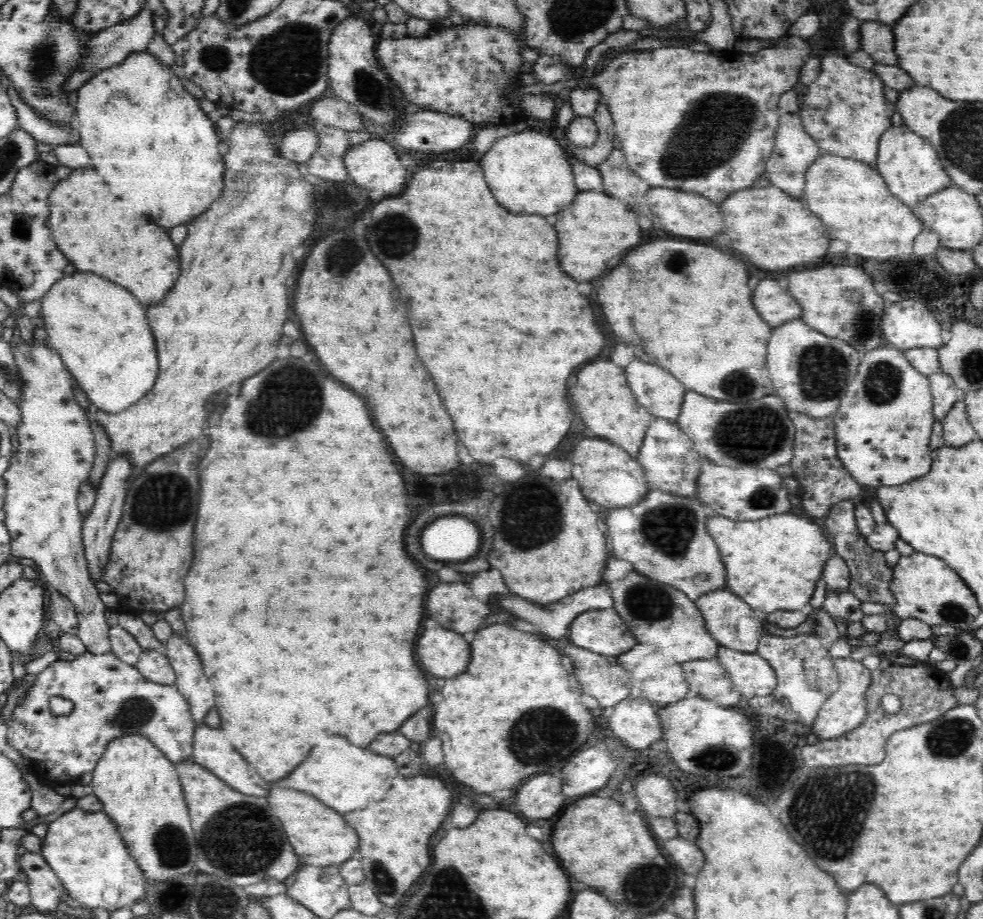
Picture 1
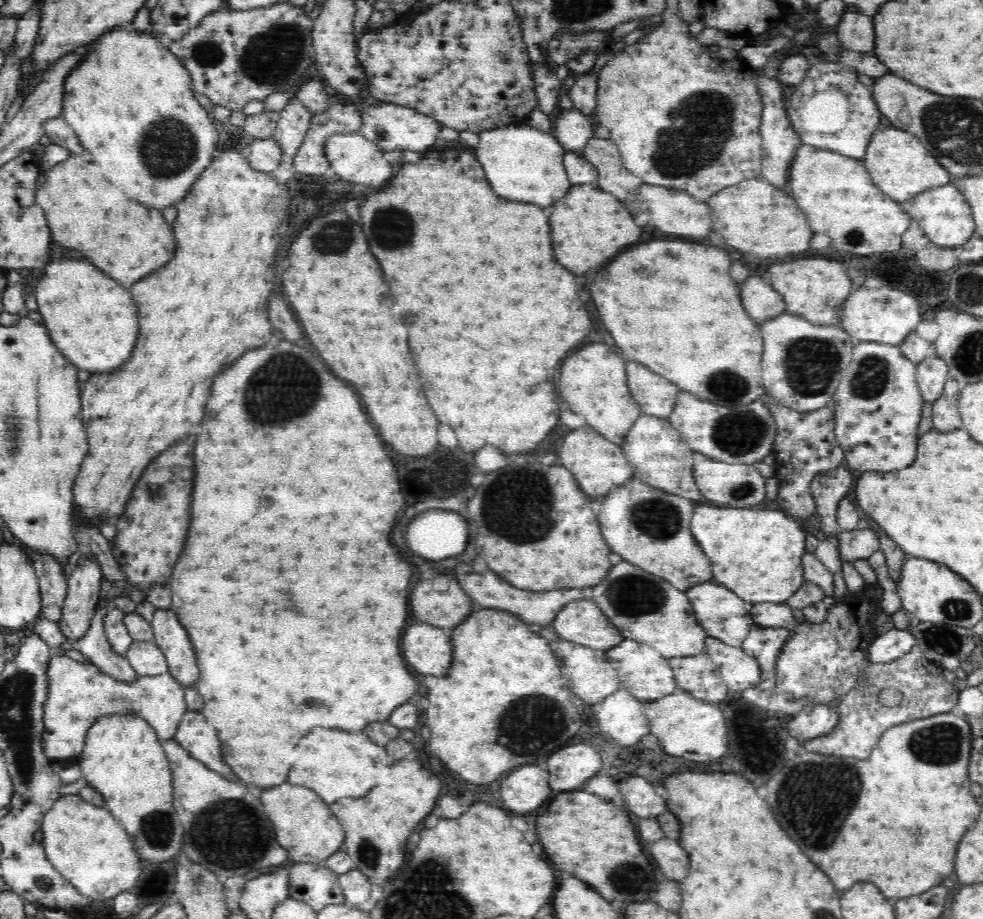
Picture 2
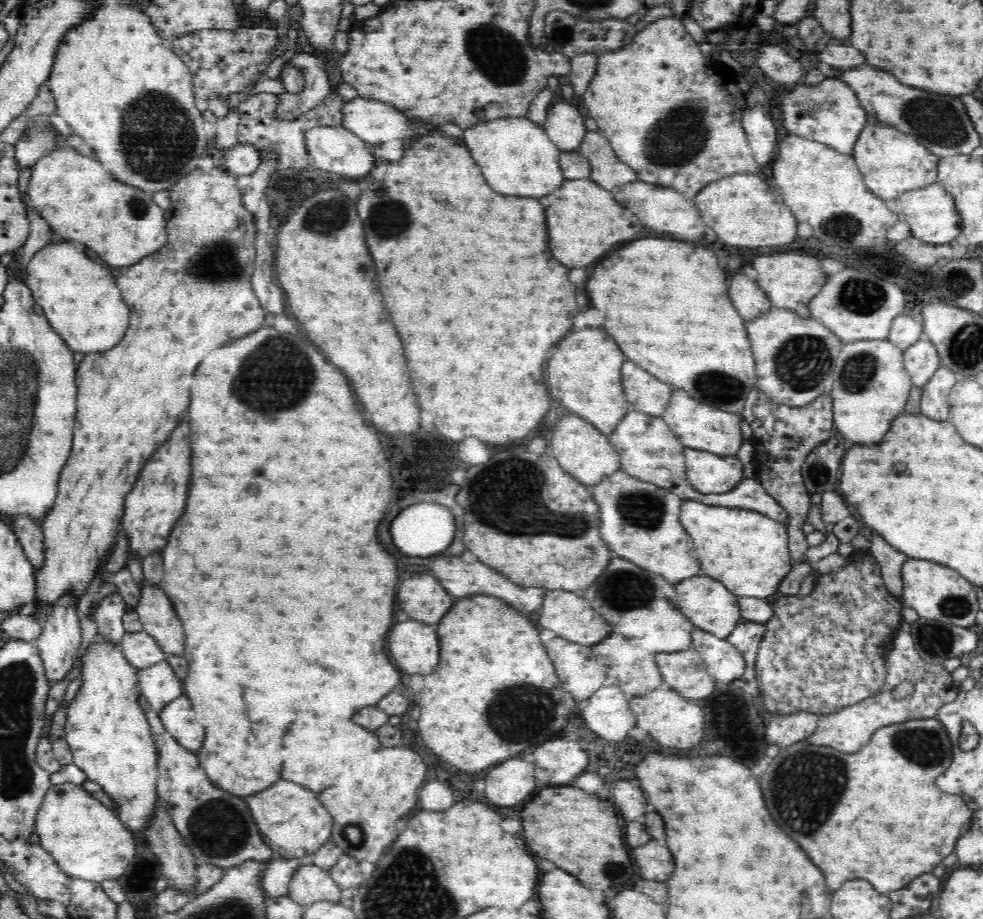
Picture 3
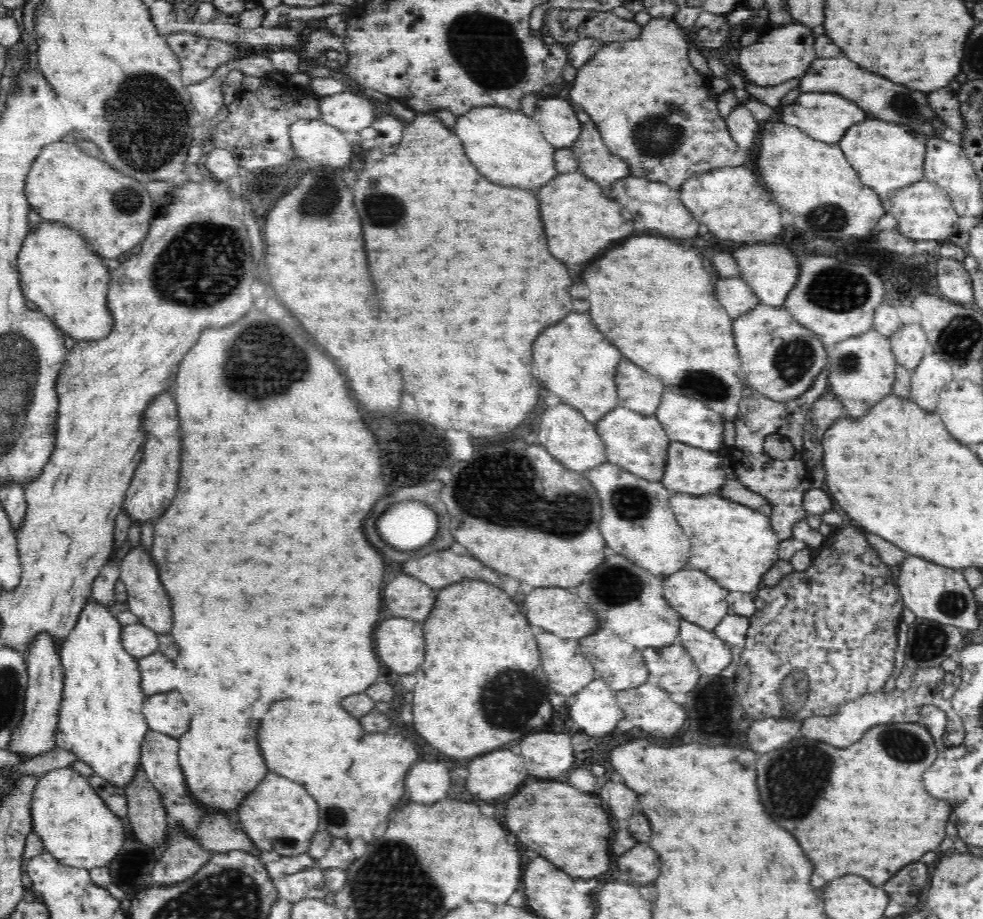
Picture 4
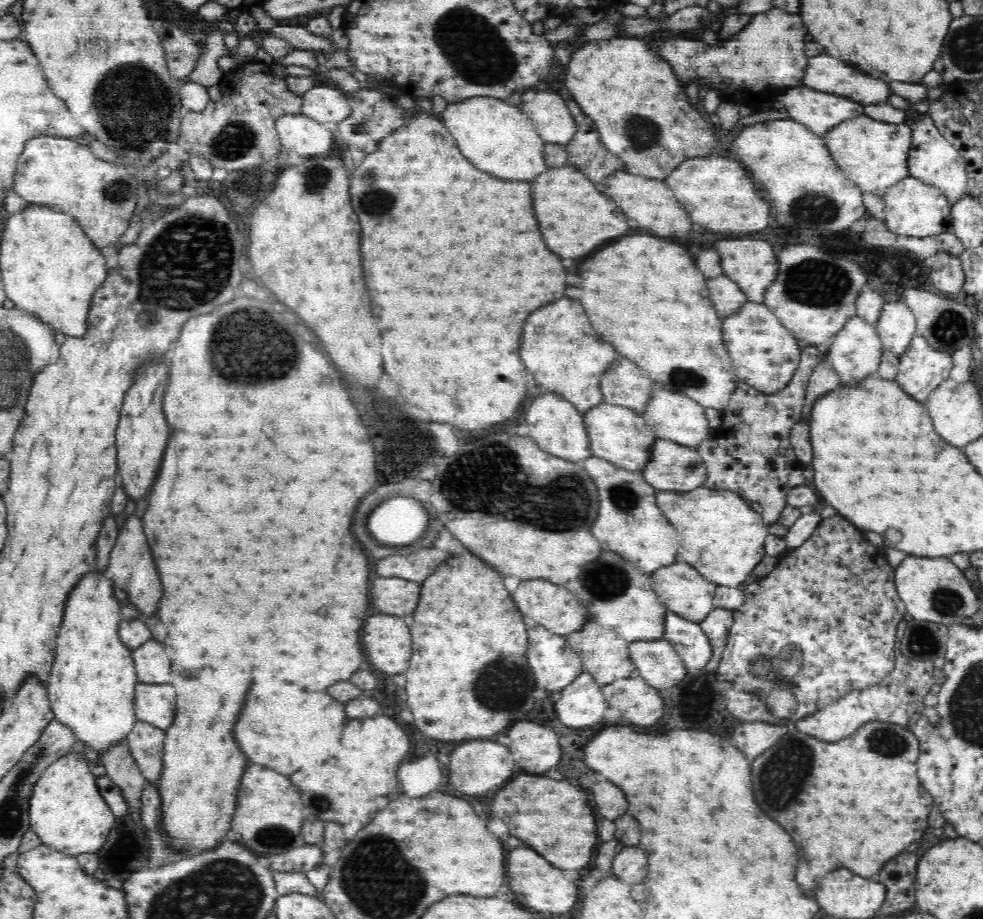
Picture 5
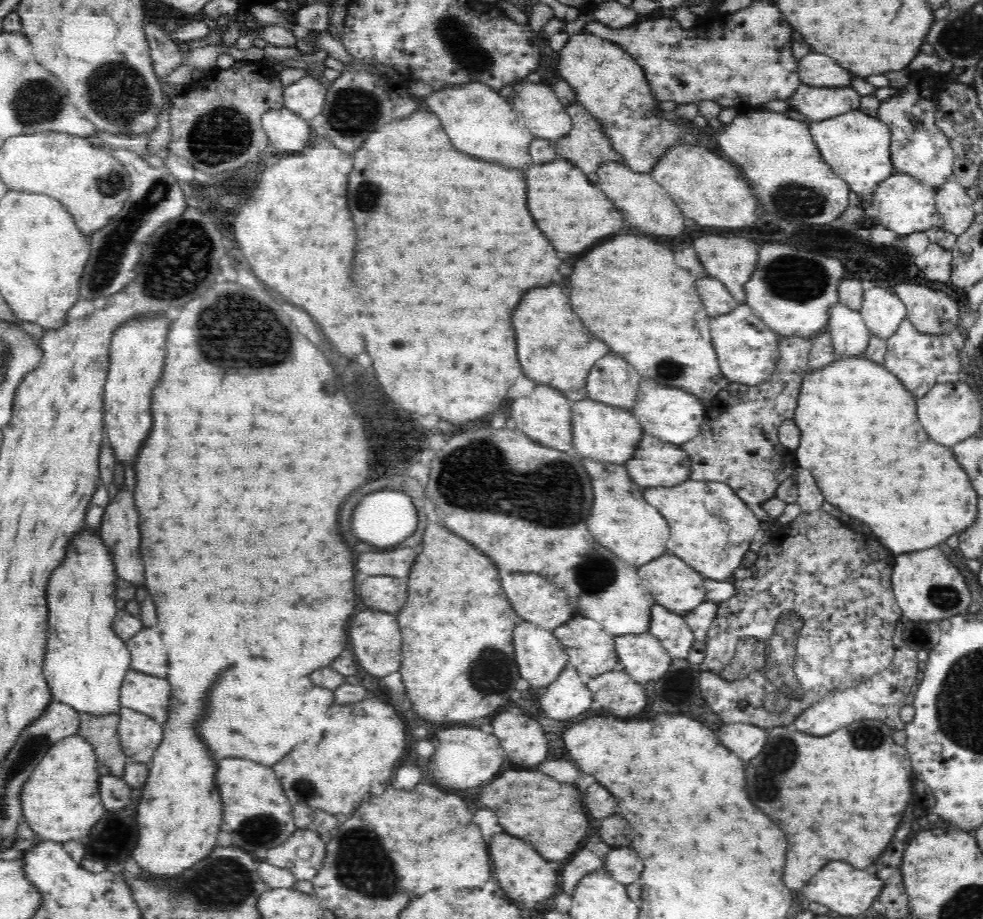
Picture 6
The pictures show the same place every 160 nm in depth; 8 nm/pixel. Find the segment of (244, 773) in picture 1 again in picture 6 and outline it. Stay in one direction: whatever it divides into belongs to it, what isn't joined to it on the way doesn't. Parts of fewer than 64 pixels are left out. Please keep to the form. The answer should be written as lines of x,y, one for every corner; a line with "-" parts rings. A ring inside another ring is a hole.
128,669
119,685
120,706
145,714
160,725
167,722
170,701
171,684
167,679
140,673
136,669

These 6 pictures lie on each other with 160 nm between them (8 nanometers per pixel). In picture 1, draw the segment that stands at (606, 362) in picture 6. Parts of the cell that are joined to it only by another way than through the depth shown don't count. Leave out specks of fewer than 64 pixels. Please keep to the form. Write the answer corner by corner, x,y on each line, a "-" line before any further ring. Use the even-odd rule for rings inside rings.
632,360
626,366
625,375
636,400
653,417
677,420
686,388
670,372
642,360

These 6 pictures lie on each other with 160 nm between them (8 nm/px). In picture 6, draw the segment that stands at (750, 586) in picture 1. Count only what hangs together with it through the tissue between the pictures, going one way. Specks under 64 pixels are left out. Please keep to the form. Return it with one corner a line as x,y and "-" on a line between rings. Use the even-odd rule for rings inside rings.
688,480
678,485
643,488
642,495
654,504
670,527
668,550
703,577
724,582
741,567
744,554
750,548
754,534
760,530
760,520
732,487
718,481

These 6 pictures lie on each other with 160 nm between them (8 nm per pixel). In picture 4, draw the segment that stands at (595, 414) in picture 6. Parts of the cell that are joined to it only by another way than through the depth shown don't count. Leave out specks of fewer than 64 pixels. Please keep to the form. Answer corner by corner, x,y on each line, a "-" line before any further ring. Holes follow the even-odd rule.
618,405
610,412
604,413
594,426
602,437
603,450
608,462
643,479
659,482
665,465
666,448
671,440
667,438
664,427
655,415
643,415

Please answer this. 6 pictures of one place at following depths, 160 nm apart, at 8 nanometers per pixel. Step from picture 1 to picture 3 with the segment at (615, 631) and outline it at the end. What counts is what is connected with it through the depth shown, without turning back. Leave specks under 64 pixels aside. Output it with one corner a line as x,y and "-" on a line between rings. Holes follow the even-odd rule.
548,591
544,593
542,606
539,608
540,625
556,633
557,637
570,642
592,647
610,636
611,627
598,611
584,598
567,591

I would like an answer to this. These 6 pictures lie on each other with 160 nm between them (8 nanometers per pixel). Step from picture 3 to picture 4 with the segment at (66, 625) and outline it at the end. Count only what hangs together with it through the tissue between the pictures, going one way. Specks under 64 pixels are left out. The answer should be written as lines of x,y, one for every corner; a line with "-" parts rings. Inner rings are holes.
41,635
36,638
30,655
27,657
28,684
24,692
24,716
20,725
13,731
11,742
6,751
16,753
24,760
50,752
56,748
59,701
62,700
62,667
60,667
61,647
55,646
50,637

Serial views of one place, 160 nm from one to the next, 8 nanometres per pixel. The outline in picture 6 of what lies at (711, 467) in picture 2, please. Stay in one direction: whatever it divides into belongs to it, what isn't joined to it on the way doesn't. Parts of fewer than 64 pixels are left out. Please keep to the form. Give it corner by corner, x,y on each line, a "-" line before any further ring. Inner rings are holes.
643,433
624,468
643,488
678,485
690,479
689,460
679,445

